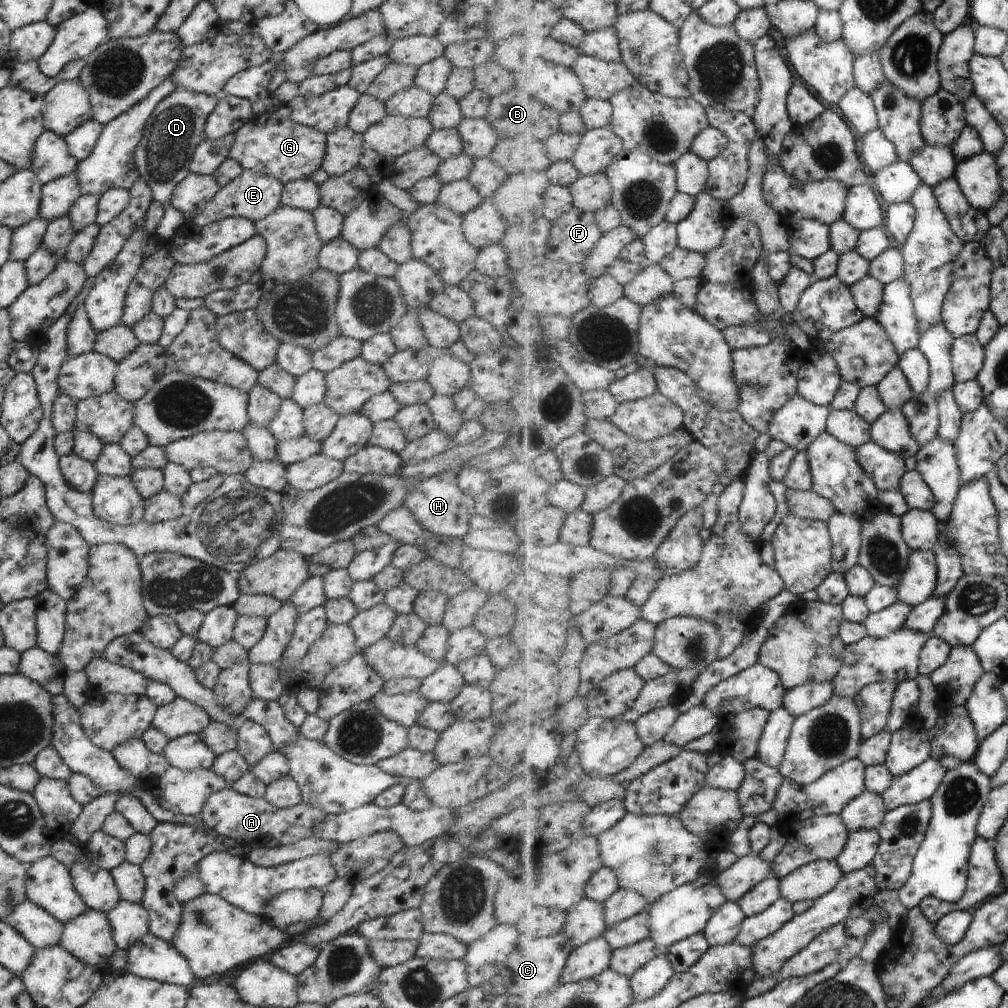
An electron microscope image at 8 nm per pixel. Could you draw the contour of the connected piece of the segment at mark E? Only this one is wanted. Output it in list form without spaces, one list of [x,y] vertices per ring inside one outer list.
[[[243,170],[230,184],[225,184],[216,192],[216,196],[206,204],[202,214],[193,218],[198,225],[213,223],[228,217],[242,217],[252,222],[262,220],[265,216],[272,214],[280,205],[282,198],[283,182],[276,180],[273,176],[264,176],[257,170]]]

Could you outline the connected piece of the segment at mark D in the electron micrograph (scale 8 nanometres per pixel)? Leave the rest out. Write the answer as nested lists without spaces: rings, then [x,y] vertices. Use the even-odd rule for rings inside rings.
[[[175,89],[154,108],[152,116],[146,121],[142,138],[134,151],[139,178],[144,178],[146,184],[150,186],[153,200],[166,206],[164,216],[156,228],[156,233],[162,236],[165,242],[171,242],[180,225],[185,222],[184,214],[174,210],[169,205],[169,200],[172,198],[176,185],[189,173],[192,155],[205,138],[204,127],[208,116],[218,104],[217,100],[218,97],[209,94]]]

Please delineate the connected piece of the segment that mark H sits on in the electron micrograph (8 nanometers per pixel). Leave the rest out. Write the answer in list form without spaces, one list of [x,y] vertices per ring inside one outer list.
[[[444,471],[418,483],[418,486],[406,496],[404,506],[422,524],[422,528],[432,530],[447,538],[460,538],[470,528],[470,518],[476,515],[475,499],[464,494],[457,483],[457,472]]]

